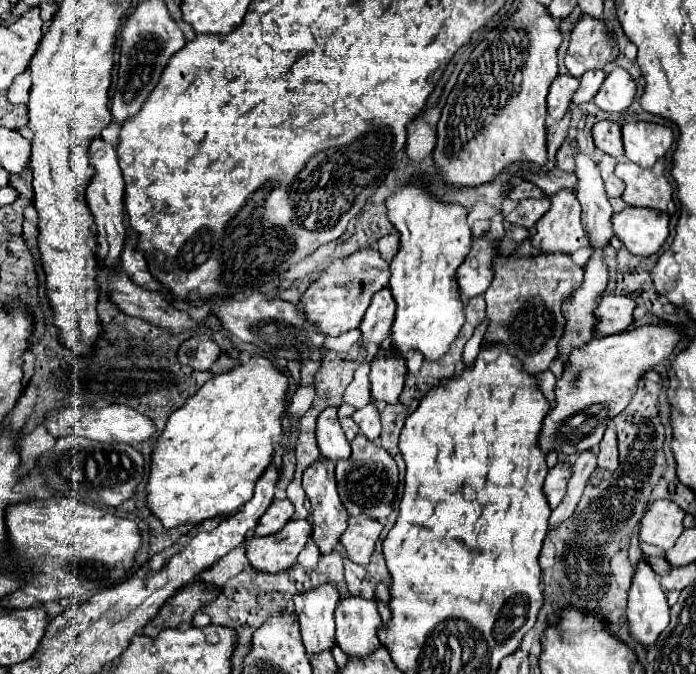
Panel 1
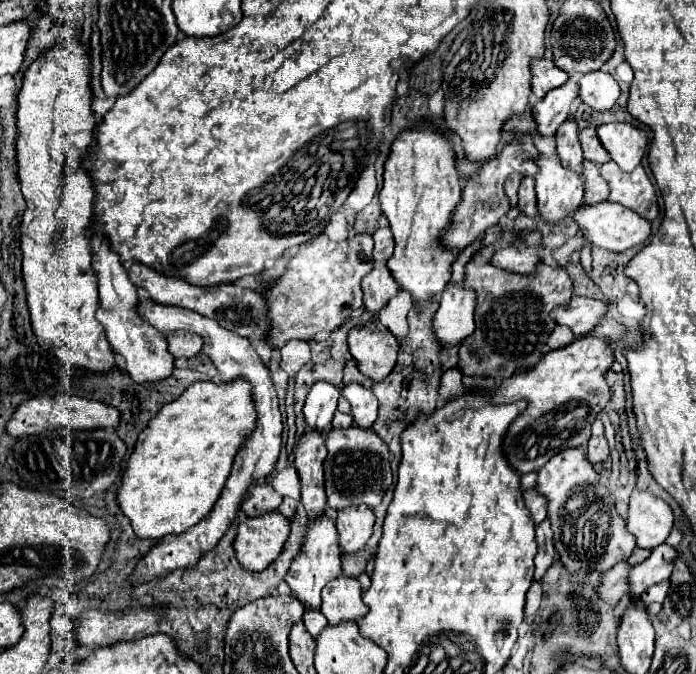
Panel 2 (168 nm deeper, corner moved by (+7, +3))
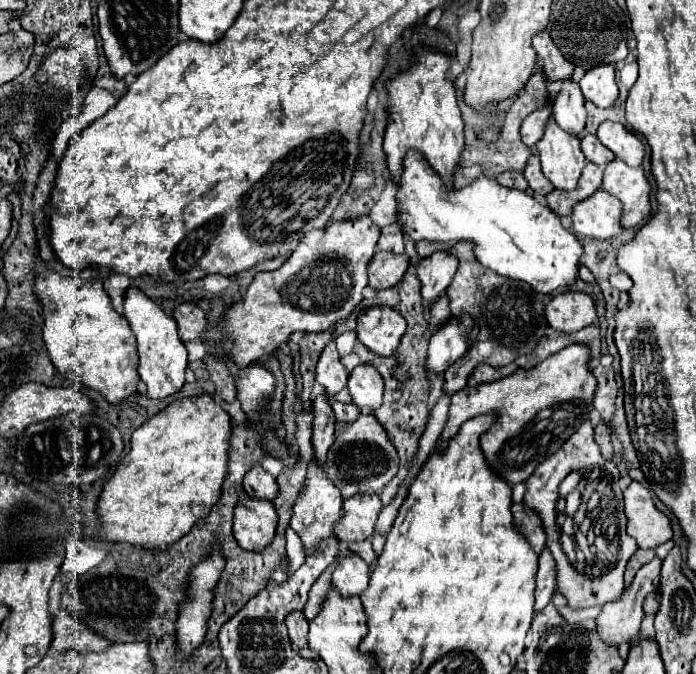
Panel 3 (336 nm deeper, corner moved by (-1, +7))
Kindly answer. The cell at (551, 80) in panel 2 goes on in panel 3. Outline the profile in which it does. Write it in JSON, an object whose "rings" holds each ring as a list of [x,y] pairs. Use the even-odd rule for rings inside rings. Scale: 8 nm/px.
{"rings":[[[539,32],[533,38],[533,50],[537,54],[537,64],[541,64],[541,72],[545,74],[545,78],[549,82],[571,80],[575,66],[563,58],[563,54],[553,44],[553,40],[547,32]]]}

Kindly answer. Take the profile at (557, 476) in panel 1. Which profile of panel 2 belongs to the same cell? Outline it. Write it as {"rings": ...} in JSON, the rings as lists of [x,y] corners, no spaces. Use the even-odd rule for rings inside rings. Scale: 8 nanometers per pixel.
{"rings":[[[525,492],[523,494],[523,500],[525,500],[525,506],[529,508],[531,512],[531,520],[533,524],[537,526],[539,522],[543,522],[543,518],[547,518],[547,500],[543,496],[539,496],[537,492]]]}

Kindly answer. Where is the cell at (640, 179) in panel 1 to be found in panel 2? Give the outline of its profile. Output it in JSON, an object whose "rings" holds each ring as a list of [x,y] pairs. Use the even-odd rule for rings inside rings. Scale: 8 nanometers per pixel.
{"rings":[[[607,162],[601,166],[601,176],[609,184],[611,202],[623,204],[639,216],[649,218],[649,222],[657,218],[657,194],[643,166],[637,166],[633,172],[627,174],[615,162]]]}

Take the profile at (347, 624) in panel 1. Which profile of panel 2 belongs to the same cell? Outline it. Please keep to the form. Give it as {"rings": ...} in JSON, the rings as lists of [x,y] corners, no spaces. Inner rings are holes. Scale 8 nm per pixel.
{"rings":[[[335,578],[335,582],[329,582],[323,588],[321,598],[321,612],[329,624],[359,620],[363,614],[367,614],[367,606],[361,600],[361,584],[357,578]]]}

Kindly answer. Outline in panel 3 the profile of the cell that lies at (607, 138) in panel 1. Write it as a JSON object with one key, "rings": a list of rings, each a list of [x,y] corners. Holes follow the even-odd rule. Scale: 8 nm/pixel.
{"rings":[[[585,134],[581,138],[581,150],[589,162],[599,164],[599,166],[605,166],[611,160],[615,160],[611,150],[607,150],[603,144],[599,144],[599,138],[595,134]]]}

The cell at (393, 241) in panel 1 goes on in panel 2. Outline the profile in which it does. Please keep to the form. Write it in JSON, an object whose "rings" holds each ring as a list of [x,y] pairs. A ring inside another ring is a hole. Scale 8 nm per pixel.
{"rings":[[[379,228],[373,232],[375,238],[375,248],[373,248],[373,258],[379,262],[387,262],[393,254],[393,234],[389,228]]]}

